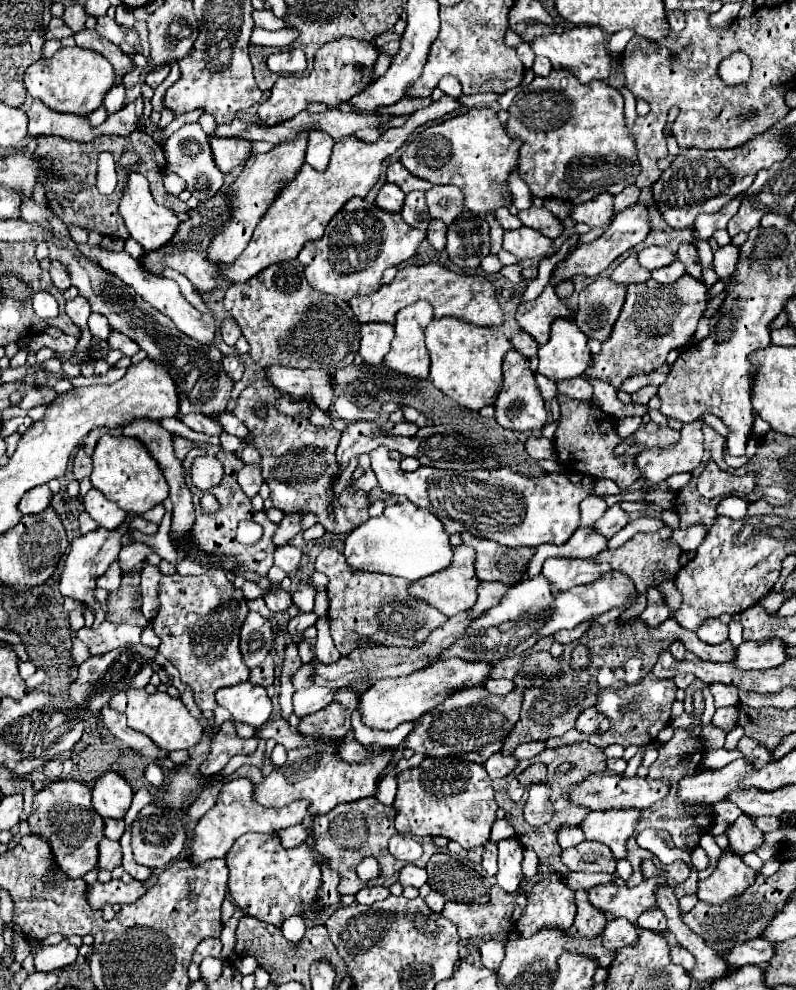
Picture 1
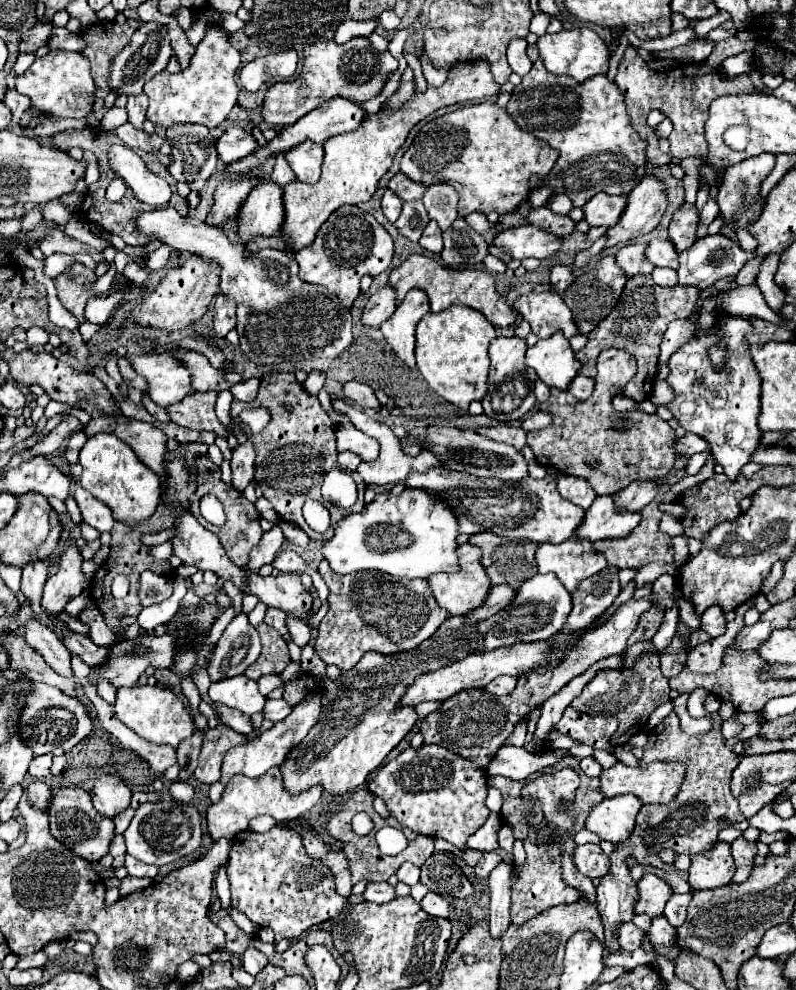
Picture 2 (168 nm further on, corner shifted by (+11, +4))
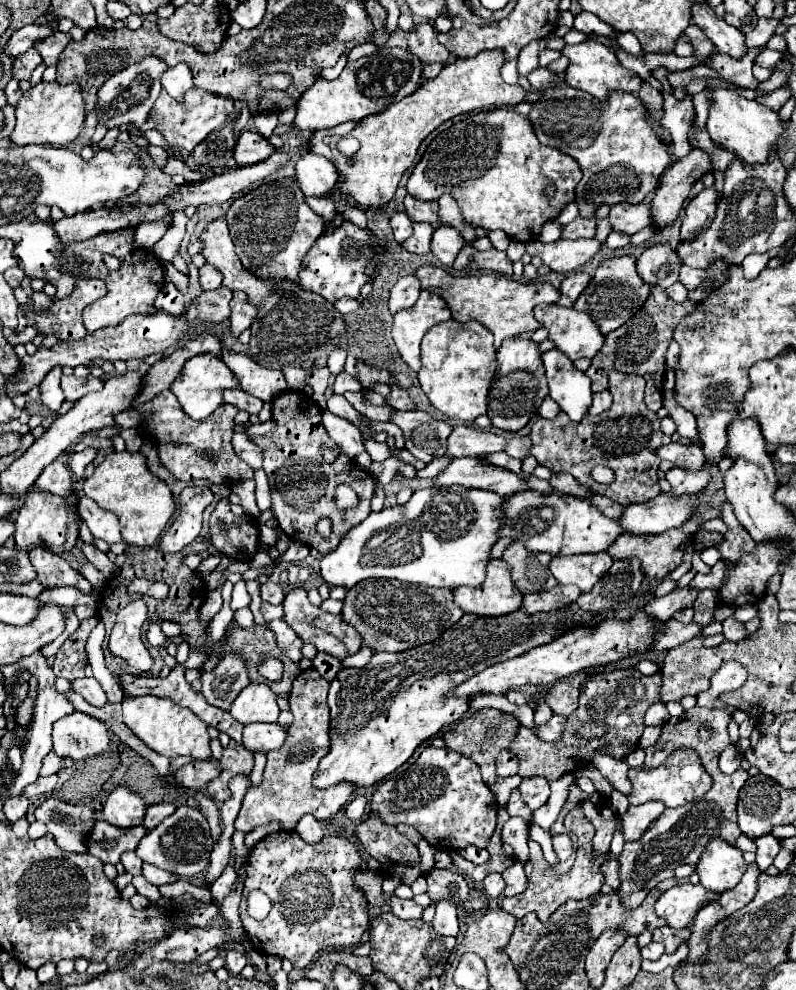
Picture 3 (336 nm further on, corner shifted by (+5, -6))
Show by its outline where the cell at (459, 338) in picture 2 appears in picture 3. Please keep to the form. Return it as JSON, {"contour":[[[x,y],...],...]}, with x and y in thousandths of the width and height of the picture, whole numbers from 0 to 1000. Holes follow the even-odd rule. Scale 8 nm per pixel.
{"contour":[[[564,322],[559,326],[552,326],[541,330],[529,346],[529,375],[526,375],[526,387],[539,405],[562,421],[579,423],[579,425],[594,425],[602,419],[612,417],[612,397],[617,391],[617,383],[622,379],[622,351],[619,351],[619,338],[614,332],[609,332],[602,324],[587,324],[577,326],[572,322]]]}

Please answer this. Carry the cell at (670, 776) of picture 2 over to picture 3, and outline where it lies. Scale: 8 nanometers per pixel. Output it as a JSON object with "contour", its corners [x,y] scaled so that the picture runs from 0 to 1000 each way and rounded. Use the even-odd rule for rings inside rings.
{"contour":[[[853,757],[840,769],[823,777],[813,775],[798,775],[790,777],[790,789],[795,793],[795,801],[790,801],[793,813],[805,813],[813,809],[830,809],[835,815],[853,815],[861,813],[876,805],[881,805],[893,795],[893,785],[886,781],[878,763],[871,757]]]}

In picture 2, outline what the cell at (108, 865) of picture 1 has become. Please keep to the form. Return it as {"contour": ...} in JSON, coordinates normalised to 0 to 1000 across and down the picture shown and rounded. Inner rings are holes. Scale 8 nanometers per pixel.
{"contour":[[[144,843],[144,847],[139,849],[137,862],[142,864],[142,876],[155,876],[155,870],[157,870],[157,847],[155,847],[155,843]]]}

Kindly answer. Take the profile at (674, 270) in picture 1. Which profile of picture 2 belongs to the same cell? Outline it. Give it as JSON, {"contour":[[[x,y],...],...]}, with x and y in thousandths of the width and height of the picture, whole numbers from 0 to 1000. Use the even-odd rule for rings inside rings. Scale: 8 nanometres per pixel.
{"contour":[[[823,272],[820,284],[828,290],[848,290],[851,288],[851,274],[845,272]]]}

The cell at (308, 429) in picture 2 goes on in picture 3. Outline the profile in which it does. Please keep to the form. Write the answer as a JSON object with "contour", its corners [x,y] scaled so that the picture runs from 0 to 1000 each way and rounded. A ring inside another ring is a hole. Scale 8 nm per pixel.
{"contour":[[[358,395],[351,401],[343,403],[343,419],[340,425],[345,427],[345,433],[335,439],[315,441],[310,439],[323,452],[330,454],[330,474],[338,482],[340,492],[340,504],[343,504],[343,518],[353,532],[353,536],[386,553],[396,553],[401,559],[413,559],[426,551],[426,544],[446,532],[454,524],[459,524],[466,514],[464,506],[471,496],[471,486],[461,476],[454,476],[438,462],[426,460],[421,468],[411,468],[406,464],[406,452],[413,452],[423,456],[423,449],[413,443],[408,437],[408,431],[403,429],[403,415],[398,407],[381,395]],[[436,488],[441,490],[451,500],[451,512],[426,516],[418,508],[421,502],[421,490]],[[403,522],[413,522],[418,526],[418,538],[413,546],[406,546],[398,536],[396,528]]]}

